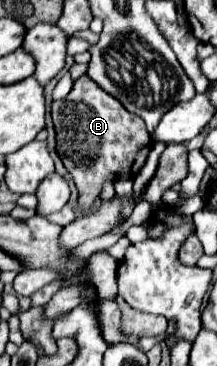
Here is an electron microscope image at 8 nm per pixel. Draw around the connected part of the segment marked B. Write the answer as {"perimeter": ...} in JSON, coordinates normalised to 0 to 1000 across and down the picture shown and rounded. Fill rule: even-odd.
{"perimeter":[[[373,205],[327,254],[244,281],[235,320],[263,358],[263,418],[364,516],[364,577],[382,587],[419,577],[484,495],[613,489],[677,440],[705,385],[668,358],[668,336],[558,292],[410,205]]]}

